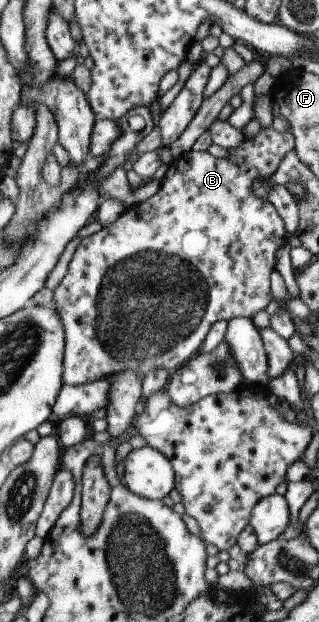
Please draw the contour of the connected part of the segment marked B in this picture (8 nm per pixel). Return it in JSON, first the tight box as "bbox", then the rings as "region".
{"bbox":[54,128,296,386],"region":[[[260,128],[253,138],[233,150],[231,157],[216,158],[212,154],[204,152],[188,152],[182,154],[178,160],[168,164],[167,173],[161,181],[160,191],[146,203],[136,204],[128,208],[128,211],[114,224],[104,227],[96,235],[82,239],[77,246],[69,269],[54,291],[54,307],[63,317],[64,327],[67,330],[67,352],[64,360],[64,383],[66,385],[82,386],[82,384],[95,383],[96,380],[110,379],[121,372],[134,370],[144,376],[148,372],[168,370],[170,374],[184,368],[190,360],[194,360],[200,353],[202,344],[206,340],[206,334],[210,332],[212,324],[220,320],[227,322],[237,317],[254,319],[261,311],[270,307],[273,301],[270,290],[270,276],[276,271],[276,256],[278,250],[288,243],[288,230],[280,214],[274,205],[264,198],[258,198],[252,190],[254,180],[260,177],[270,177],[274,168],[282,164],[286,154],[296,149],[296,138],[288,130],[278,132],[274,128]]]}

